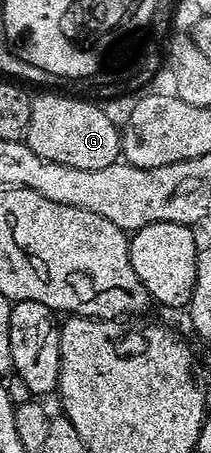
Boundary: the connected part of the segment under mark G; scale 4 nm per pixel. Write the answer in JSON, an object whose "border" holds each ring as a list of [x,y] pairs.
{"border":[[[58,92],[35,95],[30,102],[24,143],[30,147],[32,154],[40,154],[40,158],[48,158],[48,162],[60,162],[60,166],[76,166],[76,170],[104,170],[104,166],[116,163],[122,151],[119,125],[114,125],[113,118],[104,109],[97,108],[94,102],[75,96],[61,96]]]}

